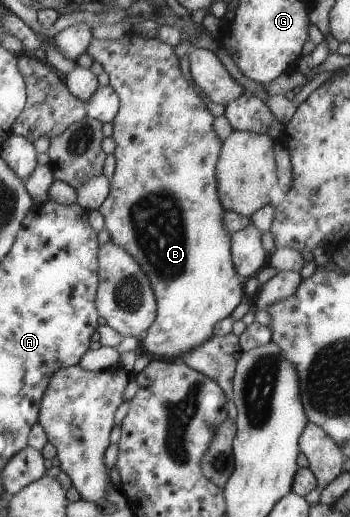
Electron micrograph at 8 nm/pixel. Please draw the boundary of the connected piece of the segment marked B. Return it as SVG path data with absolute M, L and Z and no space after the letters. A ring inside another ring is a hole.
M124 34L114 41L108 41L106 39L92 39L90 45L86 47L86 55L90 56L90 59L96 61L102 66L102 70L108 74L109 87L114 89L116 96L119 99L118 111L112 121L111 135L112 141L114 141L114 158L116 159L116 167L114 167L114 173L109 179L109 191L108 196L100 205L98 205L97 211L102 213L103 225L110 240L114 245L122 247L130 257L134 257L134 261L140 265L140 269L144 269L146 277L151 282L152 291L154 291L154 299L156 299L156 315L154 321L142 337L139 342L143 349L153 355L154 359L163 359L164 361L178 361L182 353L186 351L194 351L196 347L200 347L200 343L208 341L212 337L212 329L214 325L229 317L235 307L242 301L243 285L242 280L236 274L232 265L230 257L230 249L228 241L230 241L230 234L222 225L222 215L224 215L224 209L218 201L216 193L216 179L214 177L216 161L218 160L218 153L221 147L221 141L218 139L218 135L212 131L212 121L215 119L210 115L210 111L206 109L206 105L202 102L202 99L197 95L197 88L190 81L186 81L182 76L179 69L179 62L174 55L173 47L169 47L166 43L160 39L159 36L153 36L146 34L145 36L128 35Z

